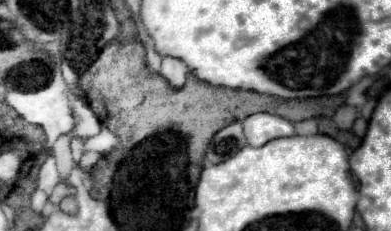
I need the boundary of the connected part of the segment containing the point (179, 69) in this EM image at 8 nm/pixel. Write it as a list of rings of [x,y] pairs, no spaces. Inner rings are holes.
[[[163,57],[159,73],[161,73],[175,89],[179,89],[179,87],[185,85],[185,79],[187,79],[189,69],[187,69],[187,65],[185,65],[181,59],[177,59],[177,57]]]

